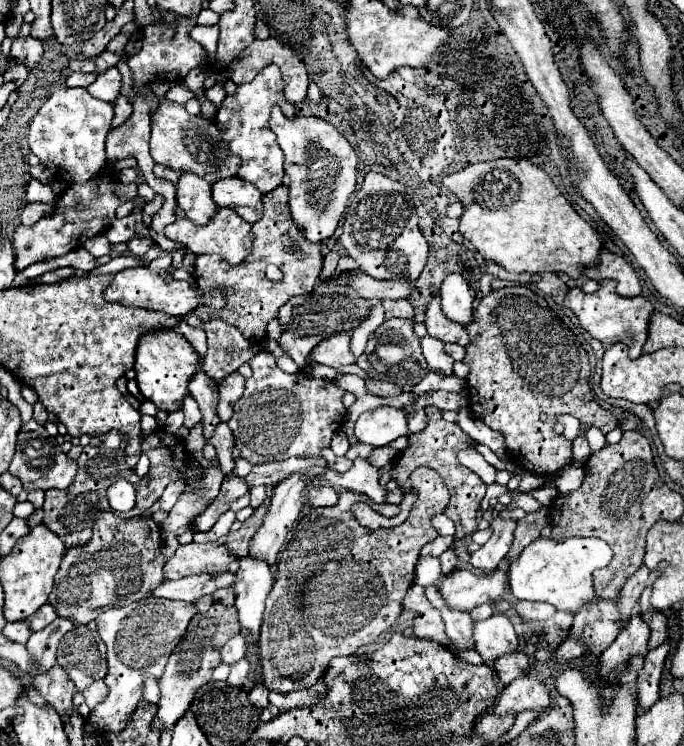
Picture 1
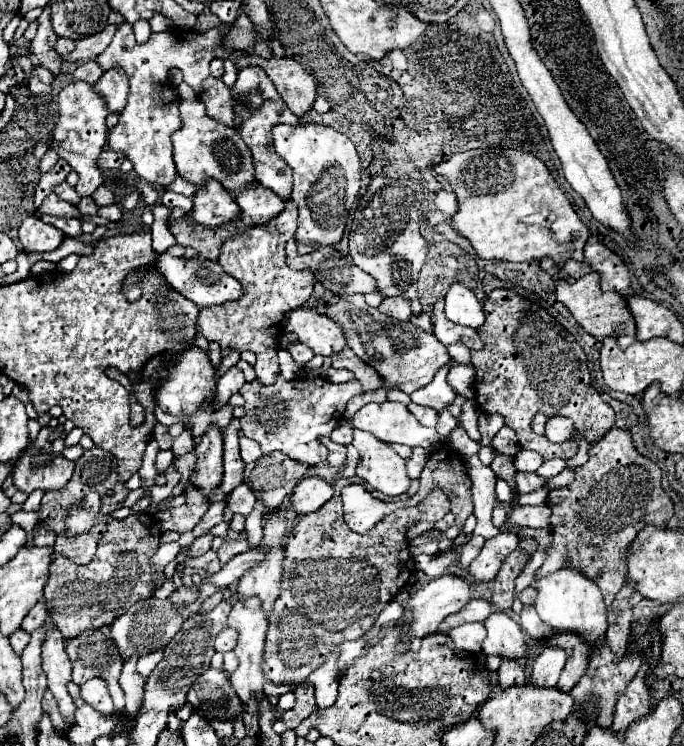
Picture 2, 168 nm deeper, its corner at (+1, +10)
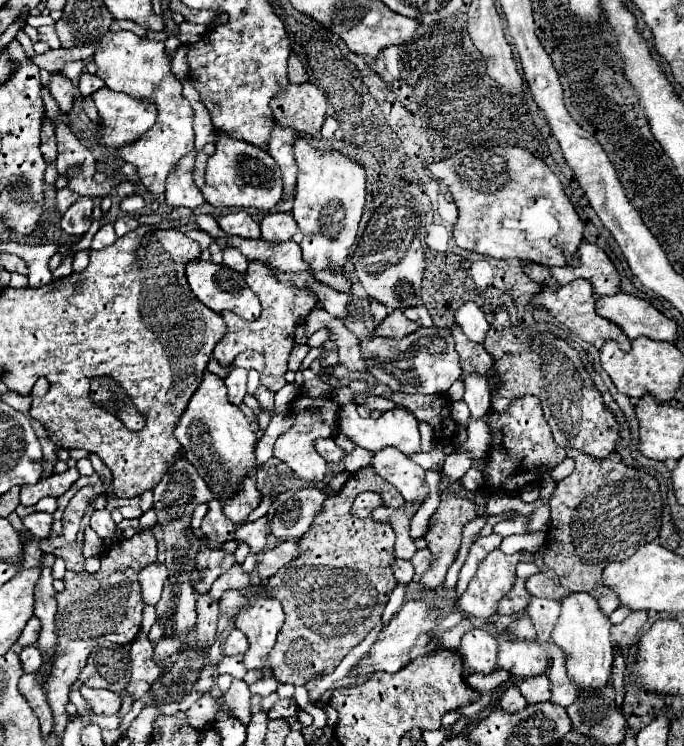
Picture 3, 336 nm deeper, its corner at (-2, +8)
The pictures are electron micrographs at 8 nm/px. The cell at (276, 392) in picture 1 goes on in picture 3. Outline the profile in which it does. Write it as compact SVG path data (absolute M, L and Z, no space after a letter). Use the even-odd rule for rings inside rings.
M301 399L301 403L313 403L307 409L297 409L297 417L295 417L295 427L291 427L291 431L287 431L285 435L281 435L281 439L277 439L275 443L275 457L279 461L283 461L285 465L289 465L289 469L301 479L301 481L323 481L327 475L327 461L317 455L313 441L317 437L323 435L333 435L337 429L337 413L339 413L339 405L333 403L331 399Z

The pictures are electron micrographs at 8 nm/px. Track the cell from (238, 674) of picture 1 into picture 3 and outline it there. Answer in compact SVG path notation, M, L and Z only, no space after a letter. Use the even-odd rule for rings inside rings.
M233 655L233 657L221 657L221 661L215 665L215 673L229 673L235 679L245 677L245 667L243 667L243 655Z

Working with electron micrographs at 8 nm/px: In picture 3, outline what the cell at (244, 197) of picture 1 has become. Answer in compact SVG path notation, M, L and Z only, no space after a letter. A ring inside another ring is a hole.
M271 211L261 219L261 237L273 245L279 245L283 241L291 241L297 233L297 223L291 213L279 213Z

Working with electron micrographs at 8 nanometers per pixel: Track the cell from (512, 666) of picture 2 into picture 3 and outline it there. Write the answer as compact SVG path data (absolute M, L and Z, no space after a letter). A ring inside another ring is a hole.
M509 685L509 687L505 689L505 693L503 693L503 697L499 699L499 705L501 705L501 709L503 709L505 713L517 713L517 711L521 711L527 703L525 703L523 695L517 691L517 685Z

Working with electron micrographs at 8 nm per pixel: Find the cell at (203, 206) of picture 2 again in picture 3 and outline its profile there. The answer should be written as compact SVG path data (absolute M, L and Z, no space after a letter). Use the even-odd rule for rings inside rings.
M245 211L223 215L217 219L217 223L227 235L237 235L243 239L259 239L261 237L259 223L255 223Z

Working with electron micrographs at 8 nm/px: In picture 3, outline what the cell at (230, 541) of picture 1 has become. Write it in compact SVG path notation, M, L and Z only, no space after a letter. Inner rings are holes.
M233 565L227 573L223 573L223 575L213 583L209 595L211 595L211 599L219 601L227 589L235 589L235 591L241 591L241 593L243 593L249 585L251 585L251 579L241 571L241 565Z

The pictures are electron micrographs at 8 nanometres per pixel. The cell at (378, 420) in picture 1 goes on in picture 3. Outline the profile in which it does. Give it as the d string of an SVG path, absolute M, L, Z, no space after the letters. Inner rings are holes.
M353 401L347 403L347 405L341 405L341 409L339 409L339 431L345 433L355 445L367 449L369 453L377 453L385 447L395 447L405 455L419 453L421 451L421 437L419 437L419 427L417 425L419 425L417 419L409 411L405 411L403 407L397 407L393 411L385 411L379 419L359 417Z

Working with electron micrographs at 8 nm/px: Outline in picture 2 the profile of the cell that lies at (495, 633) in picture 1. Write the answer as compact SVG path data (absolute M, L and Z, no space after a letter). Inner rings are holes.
M506 611L490 613L484 625L488 635L482 643L482 651L486 655L500 655L502 659L520 659L524 655L524 631Z

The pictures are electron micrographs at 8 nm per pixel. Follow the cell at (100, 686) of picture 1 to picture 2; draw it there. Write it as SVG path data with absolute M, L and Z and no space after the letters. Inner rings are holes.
M94 677L94 679L86 681L80 687L80 693L82 693L82 699L86 703L90 703L92 707L96 707L102 715L112 715L112 711L114 711L112 697L110 697L108 685L106 685L106 681L102 677Z

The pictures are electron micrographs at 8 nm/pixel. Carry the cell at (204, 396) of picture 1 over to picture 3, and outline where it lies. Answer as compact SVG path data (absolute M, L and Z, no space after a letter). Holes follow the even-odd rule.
M219 499L209 501L209 513L203 517L201 533L209 541L209 547L219 549L223 543L231 541L235 535L235 527L223 515L223 503Z

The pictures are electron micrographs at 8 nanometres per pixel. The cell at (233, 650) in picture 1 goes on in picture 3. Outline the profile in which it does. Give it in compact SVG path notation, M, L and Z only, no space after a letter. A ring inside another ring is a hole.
M233 629L233 631L229 633L229 637L225 639L223 653L225 653L225 655L239 655L239 653L245 653L247 649L249 649L247 637L245 637L239 629Z

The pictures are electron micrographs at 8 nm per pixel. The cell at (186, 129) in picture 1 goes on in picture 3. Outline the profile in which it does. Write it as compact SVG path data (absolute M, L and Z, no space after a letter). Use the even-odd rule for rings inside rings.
M217 133L217 137L217 153L209 157L205 187L201 189L205 201L213 207L255 207L259 211L275 209L283 199L283 179L273 157L265 149L259 149L257 157L257 147L229 139L229 135Z

